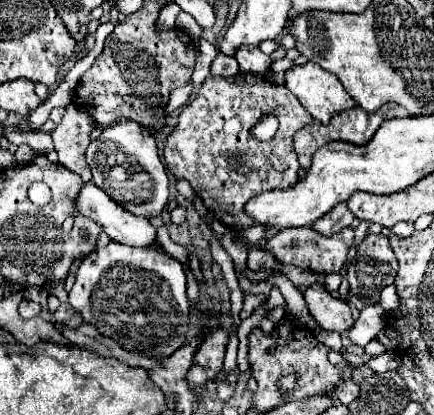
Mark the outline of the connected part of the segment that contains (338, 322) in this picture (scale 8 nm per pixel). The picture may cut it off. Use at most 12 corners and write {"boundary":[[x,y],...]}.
{"boundary":[[321,283],[305,291],[309,313],[325,331],[355,323],[349,305]]}

